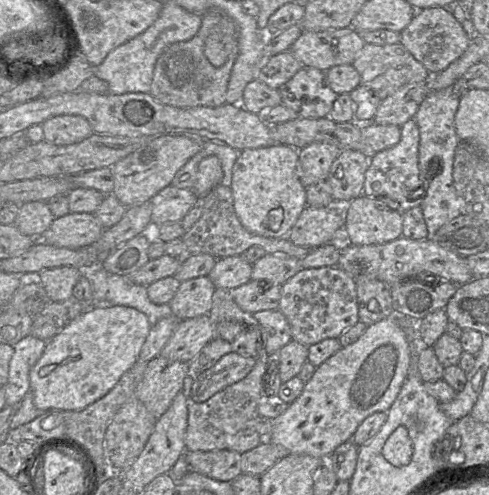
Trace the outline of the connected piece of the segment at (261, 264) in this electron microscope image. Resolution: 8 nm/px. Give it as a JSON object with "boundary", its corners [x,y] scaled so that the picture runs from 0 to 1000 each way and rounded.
{"boundary":[[[544,511],[515,535],[513,566],[542,566],[556,578],[575,578],[618,543],[616,523]]]}

